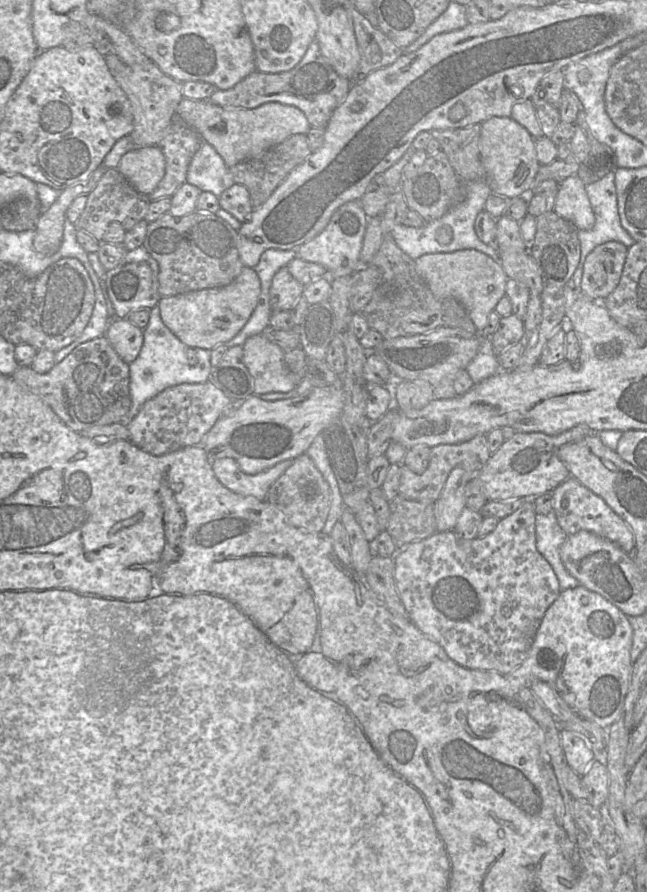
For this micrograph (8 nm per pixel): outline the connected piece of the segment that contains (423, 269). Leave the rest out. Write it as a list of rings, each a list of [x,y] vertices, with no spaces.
[[[474,249],[425,254],[415,259],[415,267],[436,297],[454,298],[465,307],[479,333],[483,331],[499,300],[505,296],[509,279],[498,260]]]

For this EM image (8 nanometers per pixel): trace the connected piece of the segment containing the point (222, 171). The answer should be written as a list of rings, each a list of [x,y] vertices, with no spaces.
[[[206,142],[194,154],[186,182],[217,197],[236,184],[223,158]]]

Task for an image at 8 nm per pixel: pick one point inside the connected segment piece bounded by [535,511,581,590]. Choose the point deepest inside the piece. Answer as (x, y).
(549, 535)

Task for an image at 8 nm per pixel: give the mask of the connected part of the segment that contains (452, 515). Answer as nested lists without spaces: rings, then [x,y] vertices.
[[[455,467],[449,474],[439,498],[434,503],[437,531],[452,531],[466,508],[465,489],[469,475],[462,467]]]

